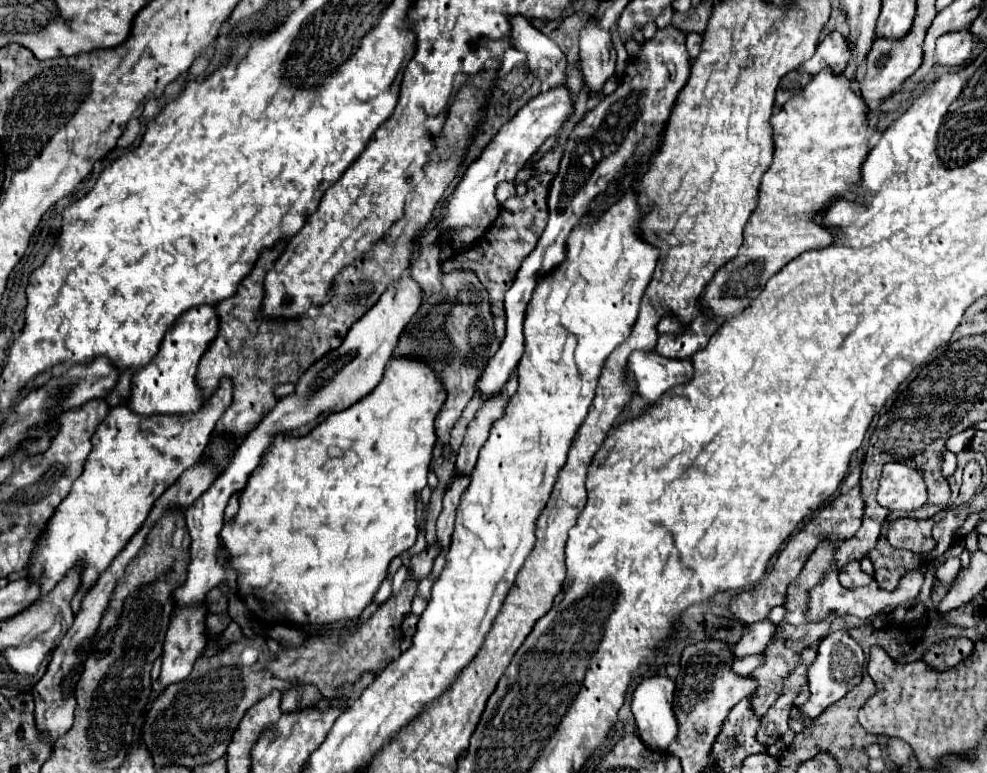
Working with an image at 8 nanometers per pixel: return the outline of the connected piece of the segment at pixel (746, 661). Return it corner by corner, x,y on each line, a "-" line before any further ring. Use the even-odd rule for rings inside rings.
763,654
750,655
741,660
734,659
732,661
732,670
734,670
736,674
747,676
750,672
757,668
757,665
761,664
763,660

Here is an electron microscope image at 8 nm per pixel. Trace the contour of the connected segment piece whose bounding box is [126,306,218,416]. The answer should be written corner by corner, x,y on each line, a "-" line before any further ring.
212,306
192,308
190,312
184,312
174,322
174,328
166,332
158,356
154,356
154,360
146,368
134,372
132,392
126,406
138,416
190,416
198,412
202,408
202,392
198,390
194,376
198,370
198,360
202,358
202,352
208,348
208,344
214,340
216,332
218,316

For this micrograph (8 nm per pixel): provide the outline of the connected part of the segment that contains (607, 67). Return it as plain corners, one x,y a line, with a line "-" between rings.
588,22
588,26
580,32
580,58
584,82
590,88
588,94
598,96
606,84
606,80
614,74
616,50
610,40
610,32
602,30
596,22

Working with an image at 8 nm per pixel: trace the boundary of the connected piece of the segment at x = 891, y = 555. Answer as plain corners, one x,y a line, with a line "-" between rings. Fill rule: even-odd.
882,532
876,550
872,550
868,556
872,558
876,568
874,580
884,590
894,590
902,572
914,570
918,568
918,564
924,562
924,556
914,556
908,550
894,550
886,540
886,532

